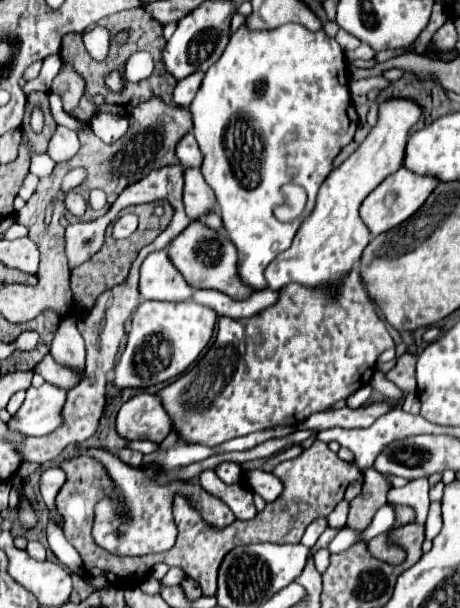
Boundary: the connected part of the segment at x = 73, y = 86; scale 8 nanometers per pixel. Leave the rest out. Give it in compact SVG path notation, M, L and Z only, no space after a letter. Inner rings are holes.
M62 64L62 70L58 72L58 76L52 82L50 92L58 94L62 98L64 104L64 112L68 116L72 116L72 110L78 106L82 94L84 94L84 80L80 74L76 74L70 66Z

